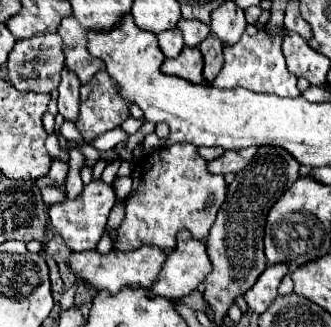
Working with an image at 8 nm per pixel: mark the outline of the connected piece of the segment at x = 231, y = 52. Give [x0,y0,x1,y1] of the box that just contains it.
[214,29,300,97]

